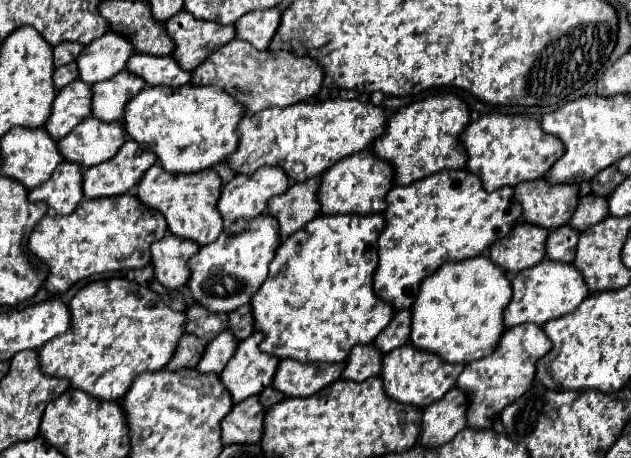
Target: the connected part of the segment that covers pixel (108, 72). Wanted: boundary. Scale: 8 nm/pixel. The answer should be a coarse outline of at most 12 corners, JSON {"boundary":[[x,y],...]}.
{"boundary":[[108,31],[78,57],[80,79],[98,83],[126,67],[134,45]]}

